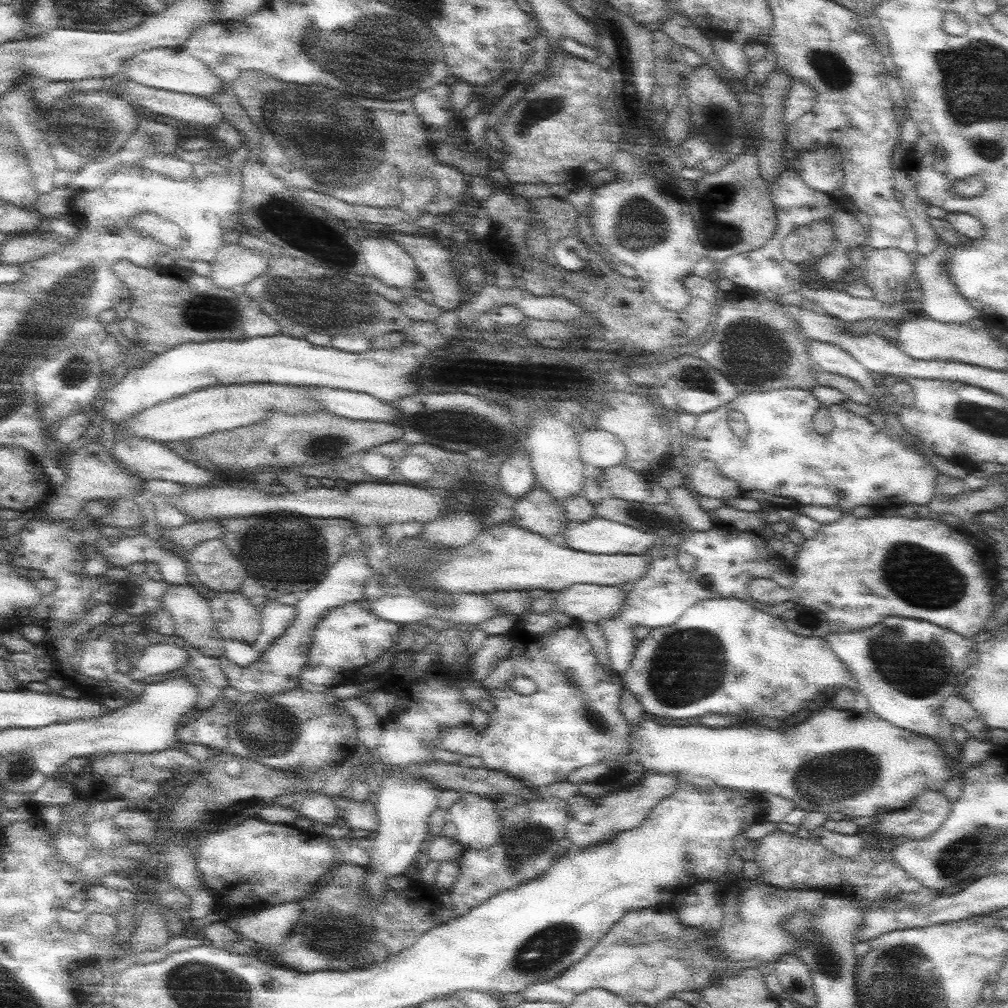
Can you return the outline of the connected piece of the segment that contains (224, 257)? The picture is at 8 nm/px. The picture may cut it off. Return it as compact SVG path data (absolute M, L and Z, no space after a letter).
M238 242L225 244L211 262L211 279L216 286L233 290L236 294L264 274L269 267L269 254L242 247Z

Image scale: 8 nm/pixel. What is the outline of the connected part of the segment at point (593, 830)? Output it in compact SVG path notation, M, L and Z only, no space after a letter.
M660 771L644 772L644 778L641 783L628 789L615 790L607 793L603 797L591 798L581 794L570 797L569 816L567 824L567 836L577 848L577 850L586 850L596 844L608 842L617 838L620 832L637 829L642 826L651 810L667 796L670 796L678 788L678 778L676 773L664 774Z

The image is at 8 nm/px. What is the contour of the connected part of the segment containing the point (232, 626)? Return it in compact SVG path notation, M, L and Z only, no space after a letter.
M239 590L208 593L220 635L226 640L254 644L262 628L262 608L254 606Z

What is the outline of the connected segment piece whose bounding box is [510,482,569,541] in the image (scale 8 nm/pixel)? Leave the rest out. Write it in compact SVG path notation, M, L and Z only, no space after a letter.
M538 482L526 497L515 502L514 509L514 517L510 520L514 526L527 528L540 536L549 538L551 541L557 541L560 538L559 534L565 532L569 523L565 505L560 504L560 501L546 493Z

